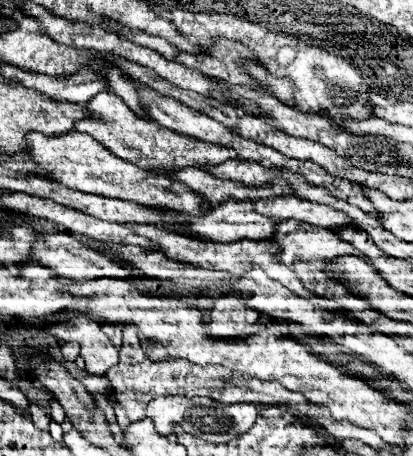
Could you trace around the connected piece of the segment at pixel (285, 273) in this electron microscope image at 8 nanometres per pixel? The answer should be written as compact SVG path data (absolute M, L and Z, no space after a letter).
M126 224L132 226L134 232L138 232L144 238L156 240L156 244L160 246L160 250L170 258L170 260L178 260L178 262L188 262L206 270L224 270L230 272L234 276L242 276L244 272L248 272L254 264L259 265L267 276L273 280L280 282L291 292L305 298L315 297L315 294L307 290L301 280L296 276L295 272L286 265L280 264L276 257L278 255L278 244L272 240L240 240L236 244L216 244L216 242L206 242L206 240L198 240L192 236L184 236L180 232L168 232L162 228L156 228L156 224Z

